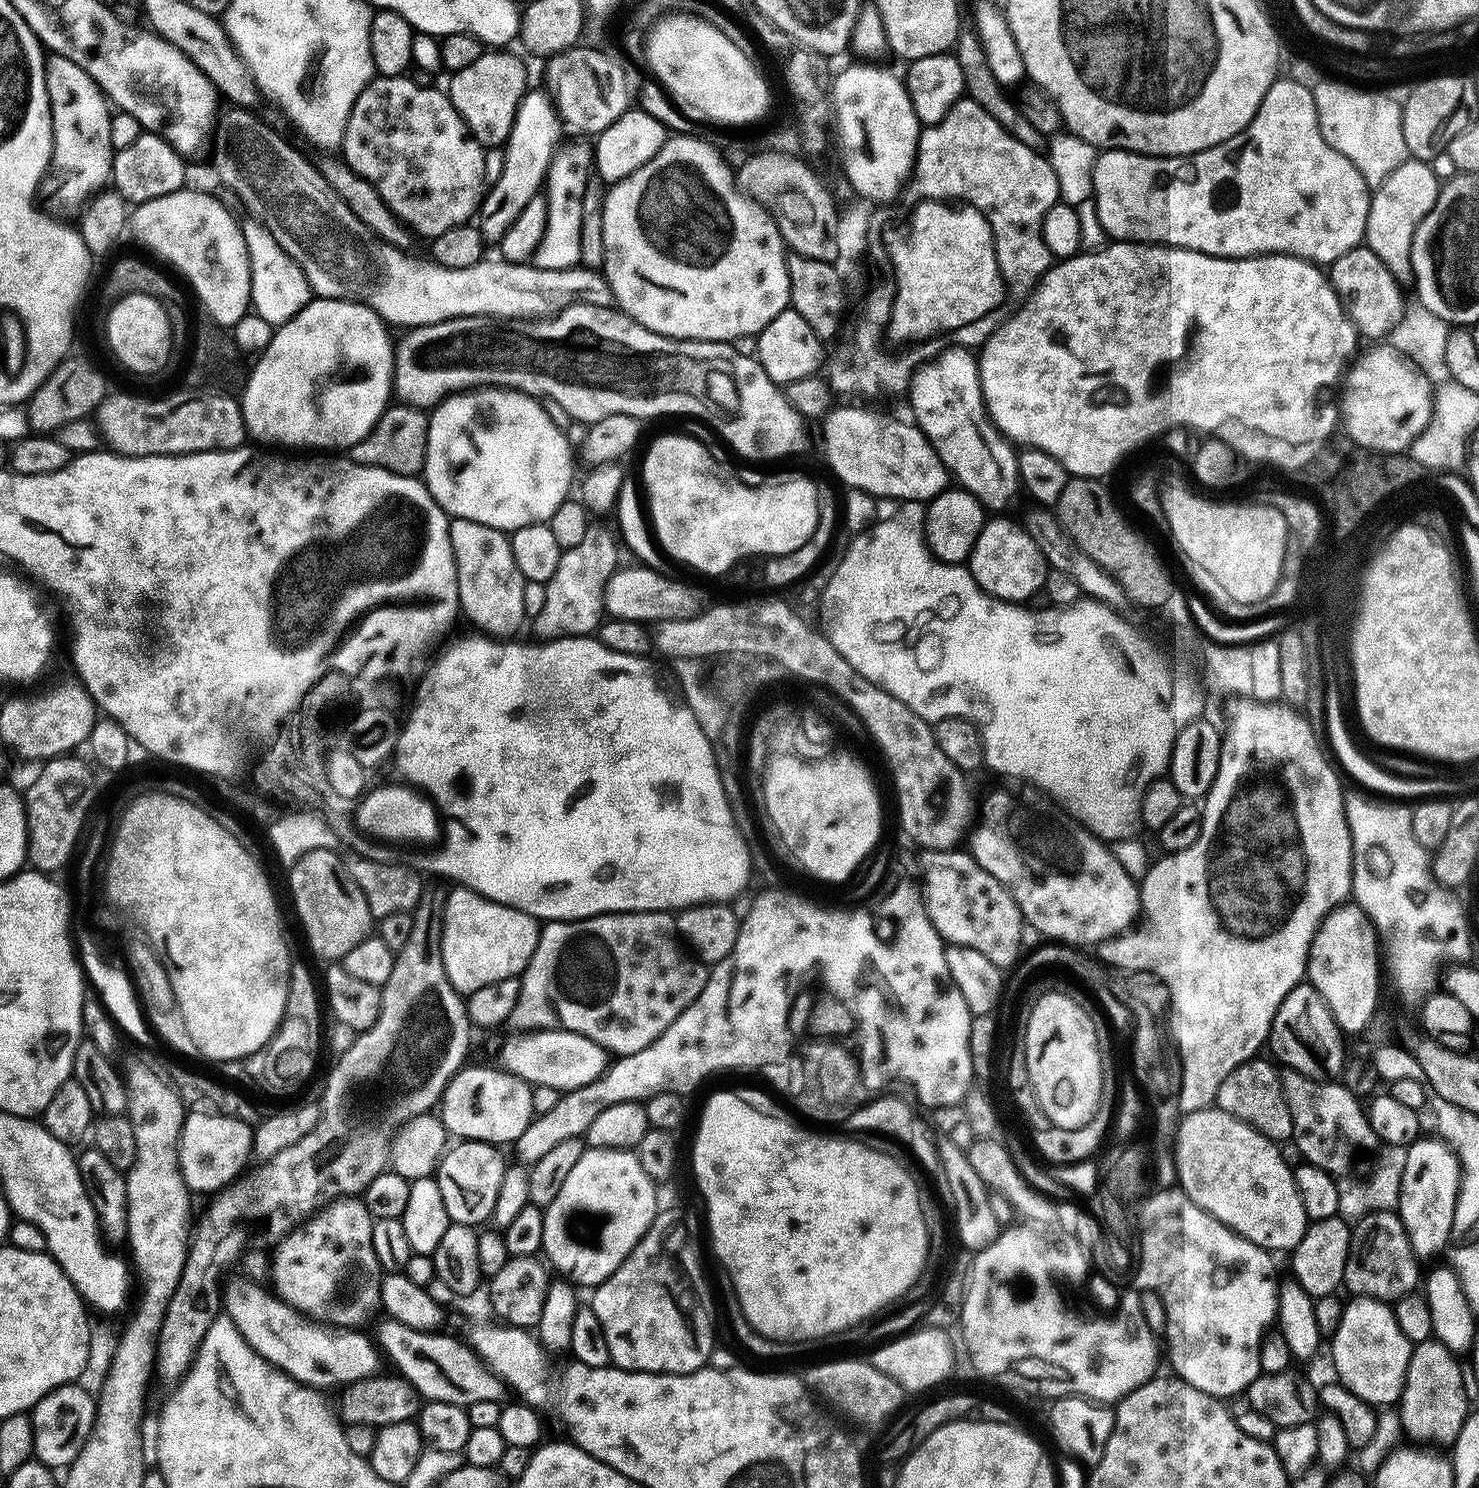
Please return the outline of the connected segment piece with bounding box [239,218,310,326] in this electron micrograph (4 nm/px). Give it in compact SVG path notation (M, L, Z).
M253 218L239 221L240 229L246 242L246 250L250 258L250 286L252 287L251 307L255 315L274 326L293 320L302 309L310 303L310 289L306 274L299 264L282 250L282 246L274 240L270 230Z

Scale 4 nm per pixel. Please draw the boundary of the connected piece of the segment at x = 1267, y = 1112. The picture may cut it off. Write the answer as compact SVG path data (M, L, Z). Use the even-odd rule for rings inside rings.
M1260 1059L1247 1060L1237 1068L1229 1068L1223 1073L1224 1081L1216 1088L1215 1107L1246 1122L1268 1140L1277 1142L1290 1140L1292 1139L1292 1115L1288 1099L1284 1096L1281 1069L1271 1059L1268 1059L1269 1061Z

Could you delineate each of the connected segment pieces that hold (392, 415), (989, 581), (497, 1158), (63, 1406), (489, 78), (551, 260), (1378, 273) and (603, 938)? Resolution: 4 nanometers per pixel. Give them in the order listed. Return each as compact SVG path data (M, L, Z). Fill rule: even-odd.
M403 402L393 403L385 408L370 434L366 434L362 442L350 449L350 459L356 464L381 468L399 476L416 476L423 473L428 445L428 417L429 413L423 408L414 408Z
M992 518L985 523L982 534L978 534L978 542L974 542L974 550L970 557L970 571L976 585L994 598L1009 602L1028 602L1035 592L1039 593L1048 577L1050 565L1045 560L1036 539L1020 528L1012 520Z
M460 1140L456 1145L453 1143L441 1157L434 1179L438 1190L442 1190L442 1202L446 1202L446 1214L451 1223L480 1226L483 1220L485 1223L491 1217L494 1202L498 1202L498 1190L506 1169L506 1161L504 1162L504 1156L500 1152L503 1151L495 1144L481 1140Z
M79 1383L63 1384L53 1392L48 1392L31 1409L32 1446L35 1459L53 1470L64 1470L80 1453L96 1422L96 1400Z
M484 50L478 62L466 66L466 70L451 73L450 79L452 81L446 87L446 95L458 110L472 137L485 149L499 149L512 132L524 93L529 87L528 72L523 62L511 56L508 50Z
M568 144L557 147L556 155L552 158L552 163L548 166L548 175L546 177L546 199L548 201L548 221L546 222L546 230L542 234L542 242L538 242L536 252L532 255L531 263L542 270L562 270L563 268L575 268L581 263L580 260L580 239L584 236L584 195L588 192L588 172L590 176L590 169L594 164L594 152L591 147L588 148L584 144Z
M1367 246L1352 248L1331 264L1326 275L1332 281L1332 288L1344 305L1344 311L1361 333L1369 332L1372 336L1380 336L1376 338L1384 338L1392 333L1394 326L1398 326L1406 307L1406 299L1400 293L1403 292L1402 286L1394 274L1386 270L1382 258L1378 258L1374 250Z
M604 912L601 916L587 916L584 920L553 920L541 927L538 946L519 977L518 1006L514 1006L510 1022L512 1026L518 1027L515 1028L518 1030L552 1030L559 1025L563 1031L577 1032L590 1038L599 1048L603 1048L605 1053L616 1052L617 1057L633 1056L638 1050L653 1044L695 1002L706 986L709 971L709 965L682 947L672 912Z

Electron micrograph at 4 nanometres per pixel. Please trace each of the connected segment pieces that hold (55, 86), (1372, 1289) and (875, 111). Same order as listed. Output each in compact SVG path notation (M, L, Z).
M49 55L44 62L44 81L48 104L52 107L52 164L58 171L68 172L60 184L60 204L64 208L79 209L111 177L114 149L110 142L110 122L113 113L108 112L109 101L96 80L90 78L82 66L70 62L70 58Z
M1375 1211L1375 1212L1368 1212L1364 1216L1360 1217L1351 1225L1351 1236L1349 1238L1349 1254L1346 1258L1345 1266L1346 1270L1344 1272L1344 1279L1343 1279L1343 1287L1346 1289L1349 1288L1352 1291L1351 1295L1353 1297L1358 1296L1365 1296L1366 1298L1370 1298L1371 1300L1382 1300L1385 1302L1395 1302L1400 1300L1403 1296L1415 1293L1417 1291L1416 1283L1421 1283L1422 1280L1422 1272L1420 1276L1420 1264L1421 1261L1418 1259L1416 1255L1416 1251L1412 1249L1410 1246L1410 1238L1407 1234L1404 1233L1404 1223L1400 1221L1399 1215L1395 1211Z
M854 62L848 70L835 76L831 81L830 100L834 105L834 124L840 127L840 144L844 147L843 171L853 184L855 193L865 201L876 202L894 199L900 187L903 184L905 187L906 179L914 167L922 125L914 114L905 81L901 77L899 80L890 69L879 68L872 63L876 62Z

